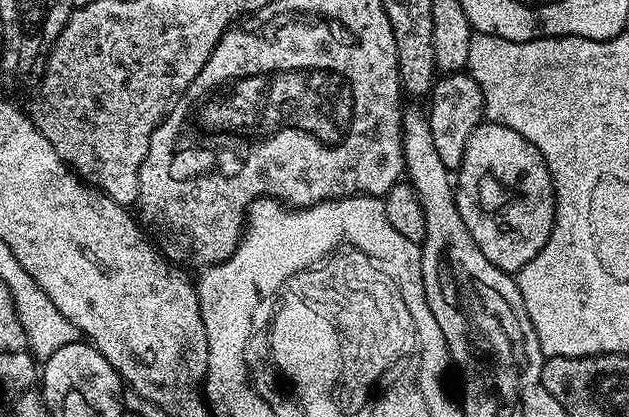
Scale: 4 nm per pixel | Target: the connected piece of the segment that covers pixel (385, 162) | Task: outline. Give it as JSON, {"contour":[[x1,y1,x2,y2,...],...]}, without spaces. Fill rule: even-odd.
{"contour":[[390,24,381,27,381,31,377,31,377,39,365,39,361,47,273,47,269,55,277,59,269,75,257,75,257,79,249,79,249,83,241,83,241,87,237,87,237,91,233,91,229,99,217,99,217,103,209,103,205,111,174,111,169,108,160,125,151,133,147,157,139,169,139,194,137,194,136,206,141,207,140,226,147,232,148,238,152,240,157,250,174,265,180,265,185,269,190,269,189,267,204,269,230,259,241,243,249,206,256,199,272,197,296,209,310,207,328,199,345,199,348,195,383,197,395,184,402,182,405,175,405,158,401,140,403,88,401,79,397,75,395,37]]}

